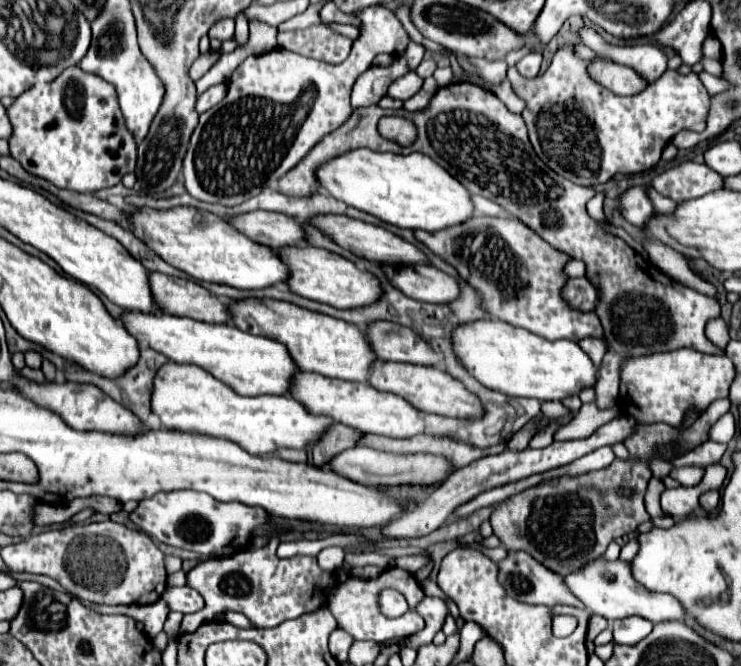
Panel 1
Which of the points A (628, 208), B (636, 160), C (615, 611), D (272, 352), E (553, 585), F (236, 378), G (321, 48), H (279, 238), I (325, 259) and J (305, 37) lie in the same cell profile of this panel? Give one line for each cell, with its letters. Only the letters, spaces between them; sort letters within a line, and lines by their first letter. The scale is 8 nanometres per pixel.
A
B
C
D F
E
G J
H
I

